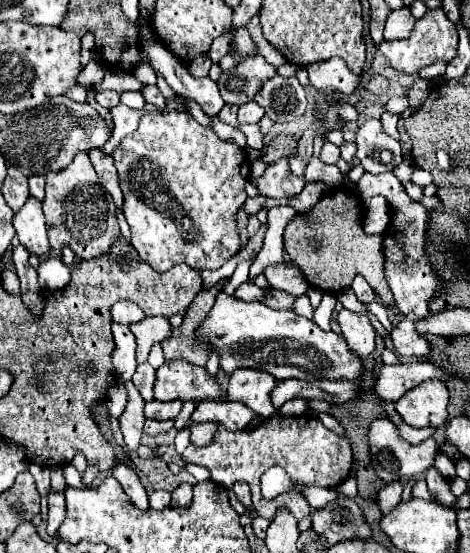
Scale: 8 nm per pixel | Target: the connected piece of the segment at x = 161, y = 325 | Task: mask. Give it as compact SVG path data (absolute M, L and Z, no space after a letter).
M150 317L130 325L130 331L136 337L136 363L144 363L152 345L164 341L170 335L170 319L168 317Z

